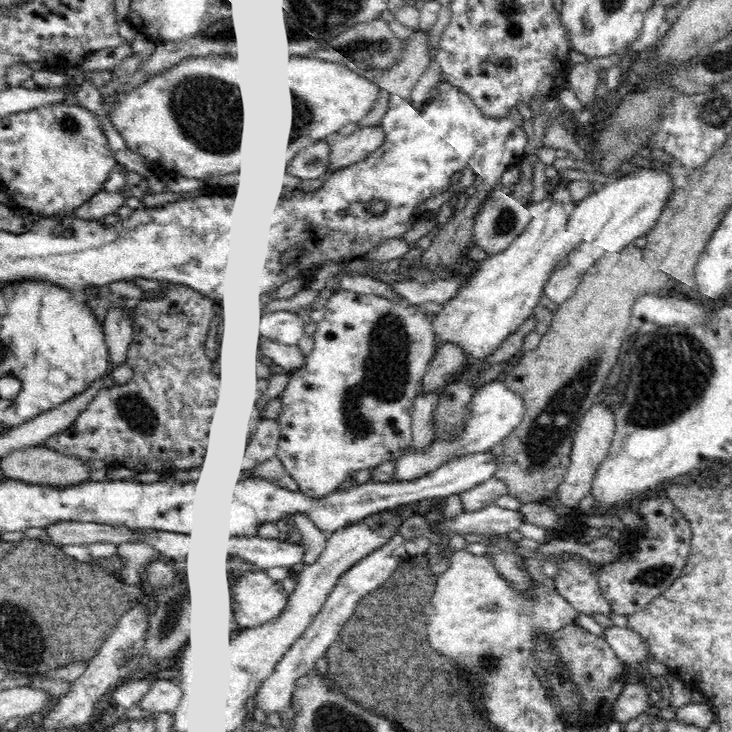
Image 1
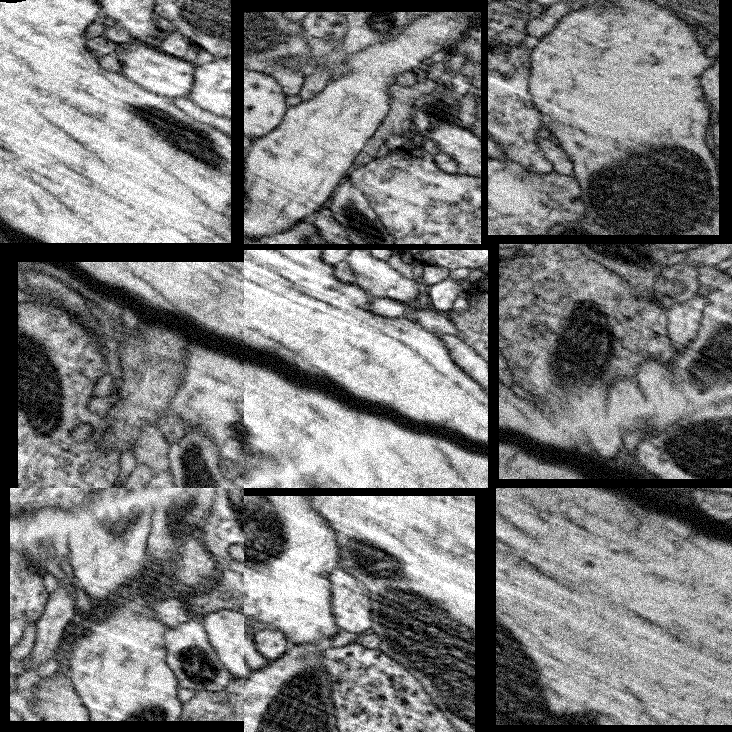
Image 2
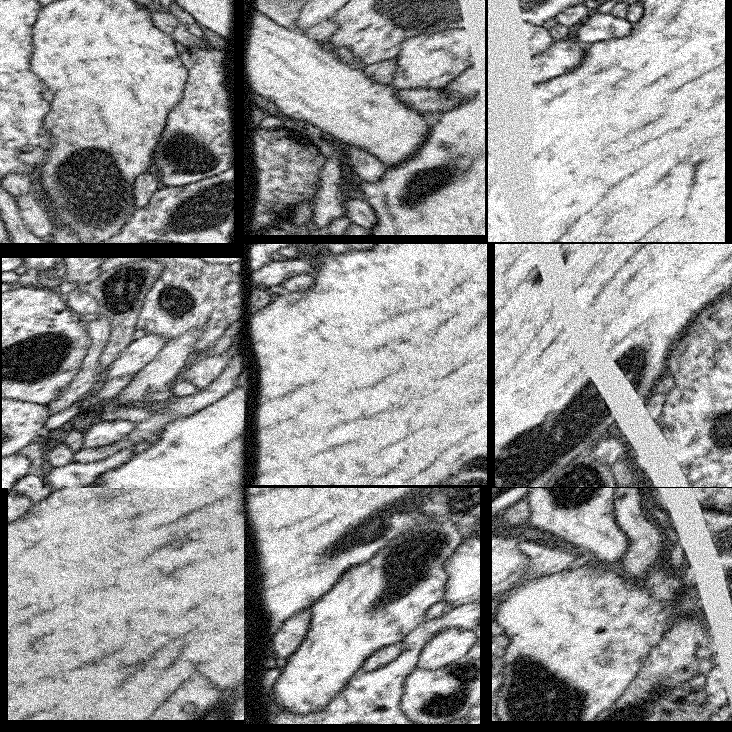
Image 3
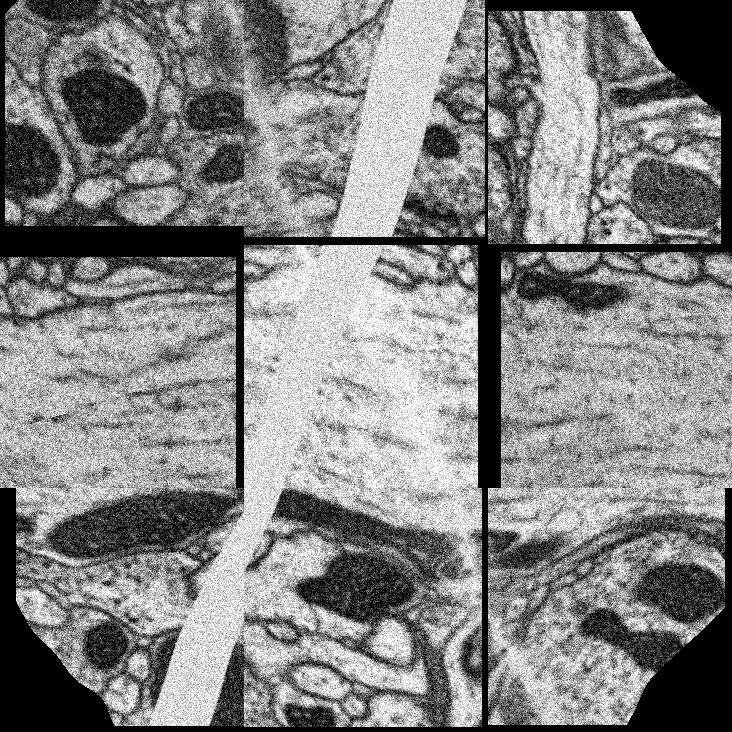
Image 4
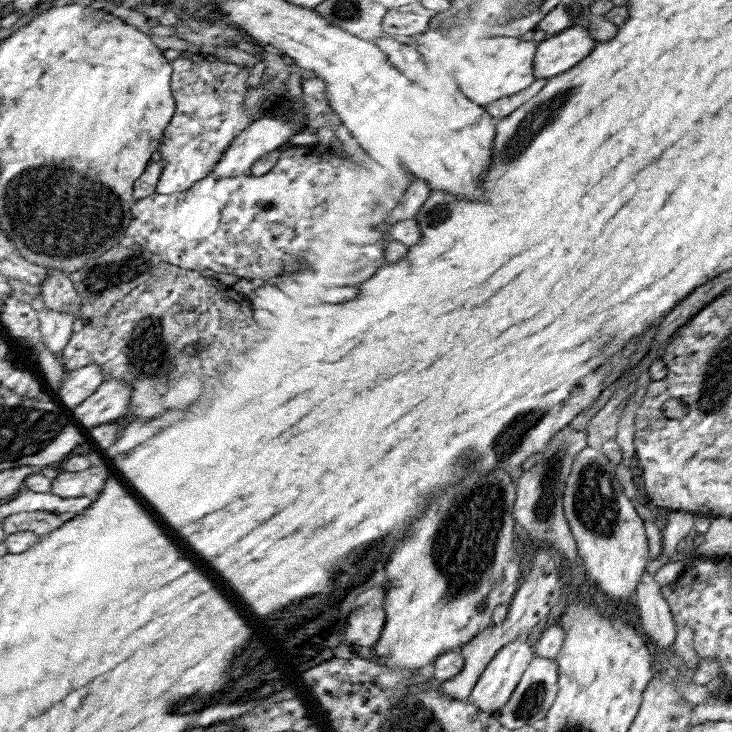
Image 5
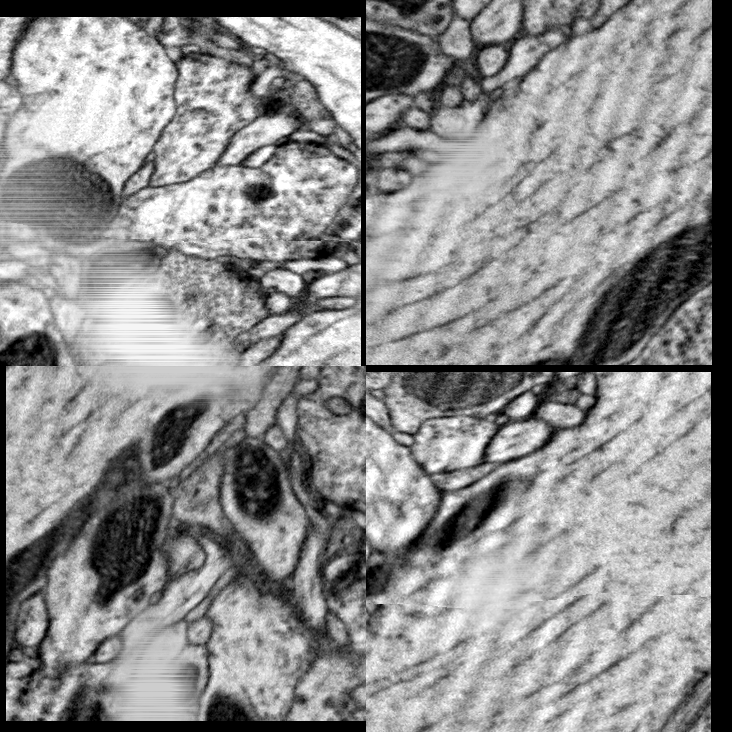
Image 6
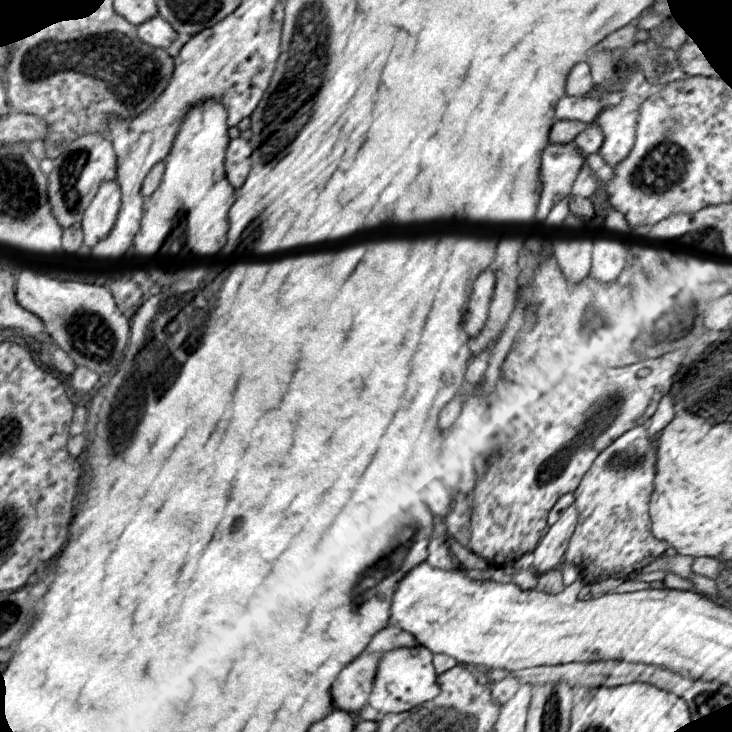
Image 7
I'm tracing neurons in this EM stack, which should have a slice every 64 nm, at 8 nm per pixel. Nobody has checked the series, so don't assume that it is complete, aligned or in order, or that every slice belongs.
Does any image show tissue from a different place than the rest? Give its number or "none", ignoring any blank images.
1

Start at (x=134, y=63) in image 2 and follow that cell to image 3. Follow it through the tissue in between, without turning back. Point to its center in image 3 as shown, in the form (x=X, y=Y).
(x=563, y=56)

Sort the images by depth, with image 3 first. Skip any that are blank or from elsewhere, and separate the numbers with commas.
3, 7, 4, 6, 5, 2

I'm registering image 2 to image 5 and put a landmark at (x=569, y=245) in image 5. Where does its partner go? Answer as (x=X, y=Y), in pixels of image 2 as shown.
(x=190, y=292)

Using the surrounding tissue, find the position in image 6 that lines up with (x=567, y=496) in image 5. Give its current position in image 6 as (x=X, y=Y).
(x=228, y=490)

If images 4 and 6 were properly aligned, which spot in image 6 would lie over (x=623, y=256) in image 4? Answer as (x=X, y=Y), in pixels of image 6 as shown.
(x=459, y=471)

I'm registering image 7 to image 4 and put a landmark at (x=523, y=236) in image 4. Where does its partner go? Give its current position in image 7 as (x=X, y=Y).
(x=448, y=563)

